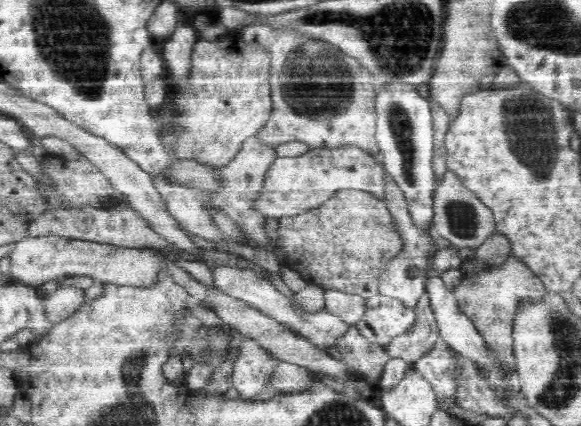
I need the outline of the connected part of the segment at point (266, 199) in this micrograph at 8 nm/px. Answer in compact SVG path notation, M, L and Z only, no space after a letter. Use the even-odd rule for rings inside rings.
M360 148L328 150L312 149L311 152L295 158L279 157L271 168L266 188L257 200L257 209L269 219L297 216L323 204L333 193L345 189L370 192L381 199L383 190L383 165L367 156Z

